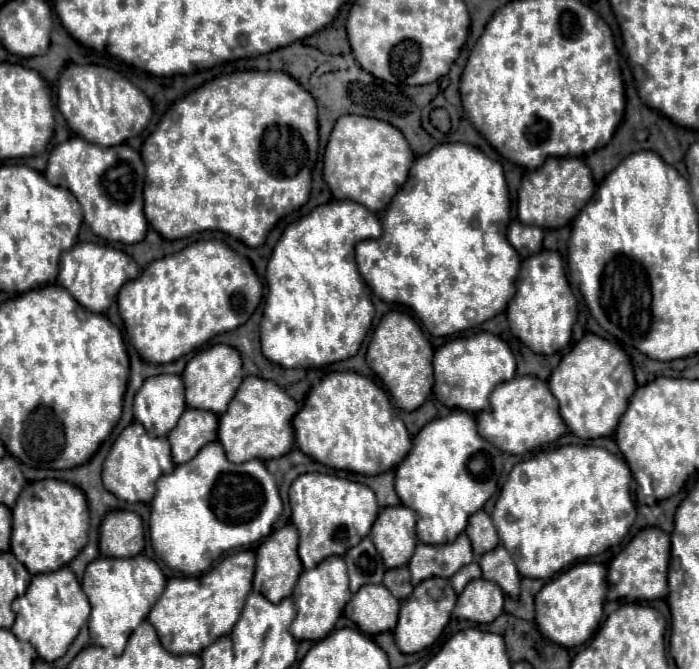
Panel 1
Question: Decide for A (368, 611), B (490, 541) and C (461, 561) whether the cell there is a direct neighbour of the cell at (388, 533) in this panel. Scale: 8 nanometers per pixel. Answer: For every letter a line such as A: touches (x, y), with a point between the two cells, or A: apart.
A: apart
B: apart
C: touches (412, 553)

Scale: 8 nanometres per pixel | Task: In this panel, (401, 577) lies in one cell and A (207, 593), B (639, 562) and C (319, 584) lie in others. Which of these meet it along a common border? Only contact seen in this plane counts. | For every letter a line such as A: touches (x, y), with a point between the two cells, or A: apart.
A: apart
B: apart
C: apart

